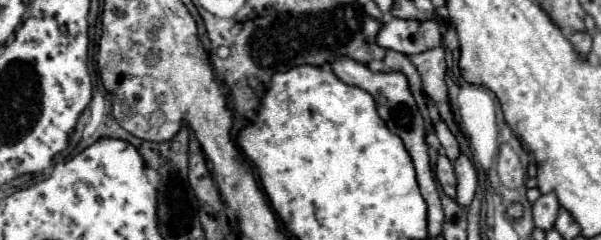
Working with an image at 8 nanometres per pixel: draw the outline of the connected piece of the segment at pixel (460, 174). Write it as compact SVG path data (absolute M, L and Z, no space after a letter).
M460 155L454 161L454 173L456 173L456 203L460 207L466 207L472 203L474 193L476 193L476 171L472 167L472 163L468 161L466 155Z

